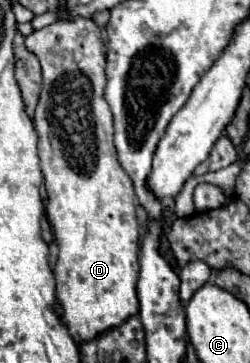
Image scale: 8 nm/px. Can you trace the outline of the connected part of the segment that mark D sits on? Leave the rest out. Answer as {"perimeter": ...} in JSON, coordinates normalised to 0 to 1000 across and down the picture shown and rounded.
{"perimeter":[[[264,50],[240,55],[264,66],[200,66],[168,83],[136,83],[120,99],[104,99],[104,132],[120,132],[120,143],[136,143],[160,165],[168,182],[168,204],[176,204],[176,237],[168,237],[168,259],[160,259],[160,281],[144,292],[144,314],[136,314],[136,342],[144,342],[144,364],[160,375],[160,441],[168,441],[168,474],[176,474],[176,501],[184,501],[184,523],[192,523],[192,567],[184,567],[184,590],[192,606],[216,628],[216,656],[232,667],[240,700],[216,733],[216,771],[224,771],[224,837],[240,837],[248,848],[248,887],[264,893],[288,937],[304,948],[336,948],[360,942],[376,931],[392,931],[408,915],[448,909],[464,898],[480,898],[488,887],[504,887],[520,871],[536,871],[552,860],[552,821],[544,821],[544,771],[552,771],[552,612],[544,612],[544,534],[536,534],[536,512],[520,507],[520,490],[504,485],[496,463],[472,452],[472,430],[464,430],[464,408],[448,391],[448,369],[456,369],[456,347],[448,347],[448,309],[440,292],[416,275],[416,237],[424,237],[424,209],[416,209],[416,182],[424,182],[424,116],[416,116],[416,94],[400,88],[400,77],[360,55],[360,50]]]}

